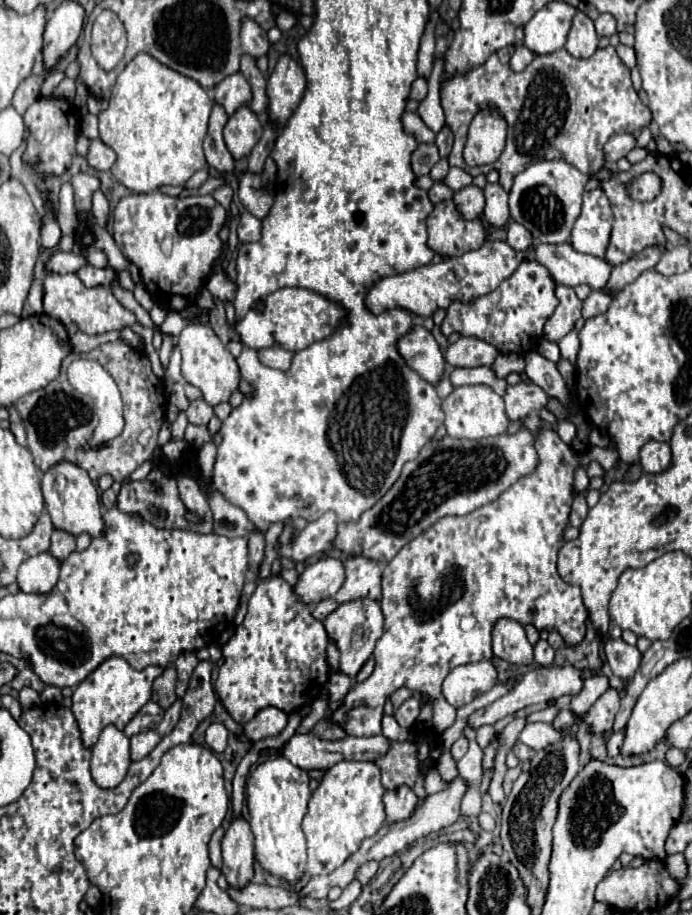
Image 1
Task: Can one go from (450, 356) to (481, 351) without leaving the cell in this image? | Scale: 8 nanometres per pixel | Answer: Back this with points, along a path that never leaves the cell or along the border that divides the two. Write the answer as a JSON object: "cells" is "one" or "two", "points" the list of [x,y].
{"cells":"one","points":[[452,358]]}

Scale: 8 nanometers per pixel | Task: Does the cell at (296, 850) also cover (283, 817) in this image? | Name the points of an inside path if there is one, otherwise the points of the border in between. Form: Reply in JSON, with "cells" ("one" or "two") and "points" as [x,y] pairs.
{"cells":"one","points":[[289,834]]}

